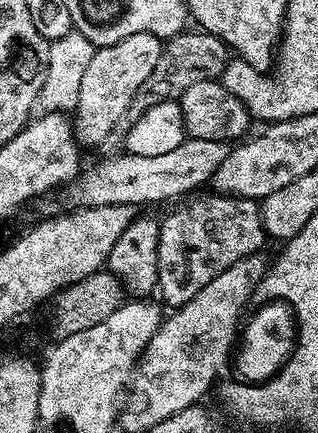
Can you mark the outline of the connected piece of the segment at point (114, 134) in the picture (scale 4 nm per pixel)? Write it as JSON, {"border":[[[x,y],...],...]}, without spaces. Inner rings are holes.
{"border":[[[190,28],[175,38],[165,39],[160,60],[156,60],[156,68],[152,68],[152,72],[148,72],[148,80],[144,80],[144,84],[136,88],[136,96],[132,96],[132,104],[128,104],[124,116],[120,116],[116,128],[107,136],[105,149],[110,149],[107,150],[110,152],[117,151],[123,145],[130,125],[140,120],[140,116],[144,116],[148,108],[181,99],[182,94],[188,92],[192,84],[200,84],[200,80],[221,79],[226,71],[227,61],[228,48],[216,36],[205,33],[201,29]]]}

